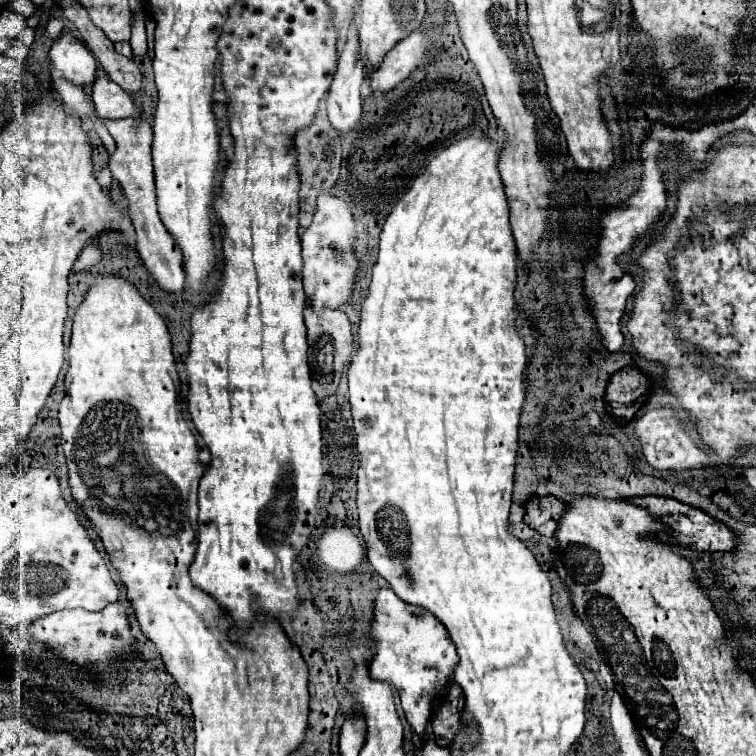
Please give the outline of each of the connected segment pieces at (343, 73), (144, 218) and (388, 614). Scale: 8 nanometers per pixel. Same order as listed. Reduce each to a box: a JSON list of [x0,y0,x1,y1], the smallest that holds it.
[[326,20,364,132],[104,116,186,294],[370,588,458,740]]

